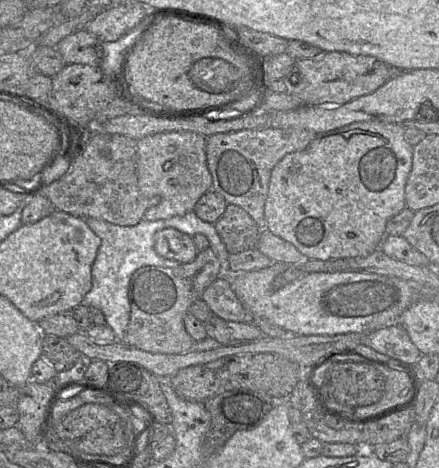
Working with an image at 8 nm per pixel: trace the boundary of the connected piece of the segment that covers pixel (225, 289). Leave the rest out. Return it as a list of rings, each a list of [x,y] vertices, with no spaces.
[[[218,277],[206,287],[201,295],[213,315],[226,322],[247,322],[248,313],[235,295],[230,279]]]

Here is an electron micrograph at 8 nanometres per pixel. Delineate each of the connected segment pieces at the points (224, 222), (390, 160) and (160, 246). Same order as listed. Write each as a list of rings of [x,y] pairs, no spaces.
[[[227,204],[214,226],[229,254],[256,248],[261,228],[241,207]]]
[[[378,121],[354,122],[342,128],[316,134],[310,145],[297,152],[286,154],[273,168],[264,205],[265,229],[291,243],[308,259],[337,260],[341,258],[365,257],[380,248],[388,220],[405,207],[405,186],[412,168],[412,150],[404,138],[405,128],[401,124]]]
[[[165,228],[155,234],[154,248],[160,256],[180,264],[191,262],[198,253],[192,237],[173,228]]]

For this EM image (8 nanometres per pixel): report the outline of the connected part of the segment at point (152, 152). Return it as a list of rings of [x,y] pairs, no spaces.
[[[189,131],[162,132],[137,140],[136,173],[139,190],[148,199],[159,197],[158,204],[149,206],[143,219],[156,221],[182,216],[192,211],[199,198],[212,189],[212,176],[207,168],[205,145],[205,136]]]

